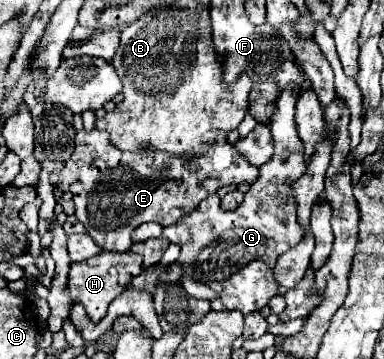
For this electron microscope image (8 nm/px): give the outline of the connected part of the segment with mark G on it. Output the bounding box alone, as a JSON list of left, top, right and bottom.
[129,85,307,315]

